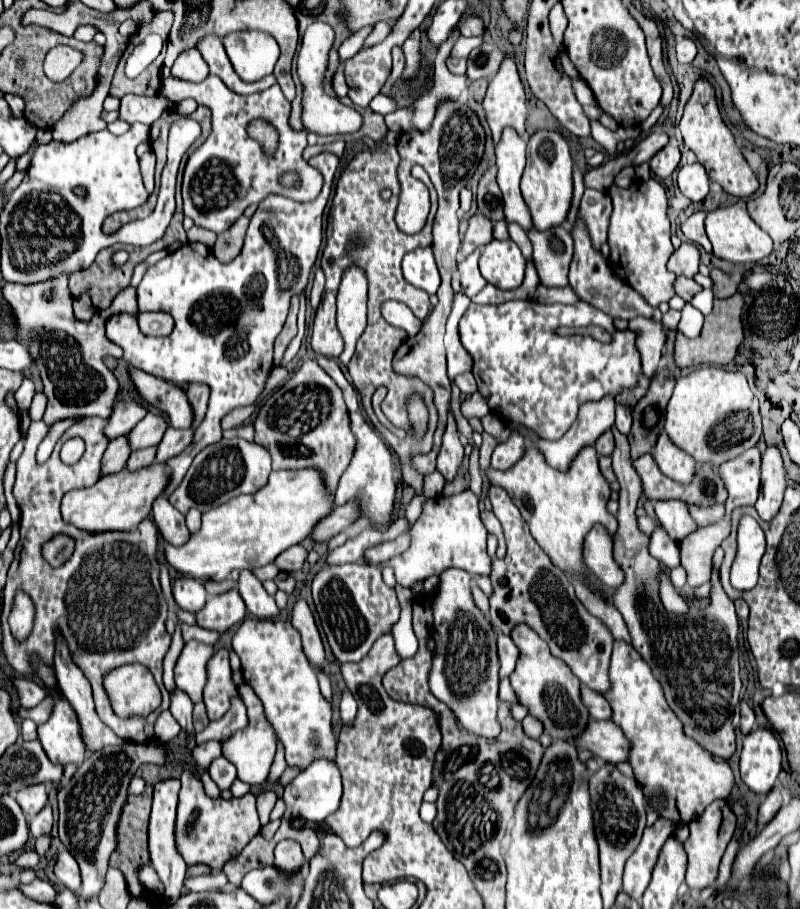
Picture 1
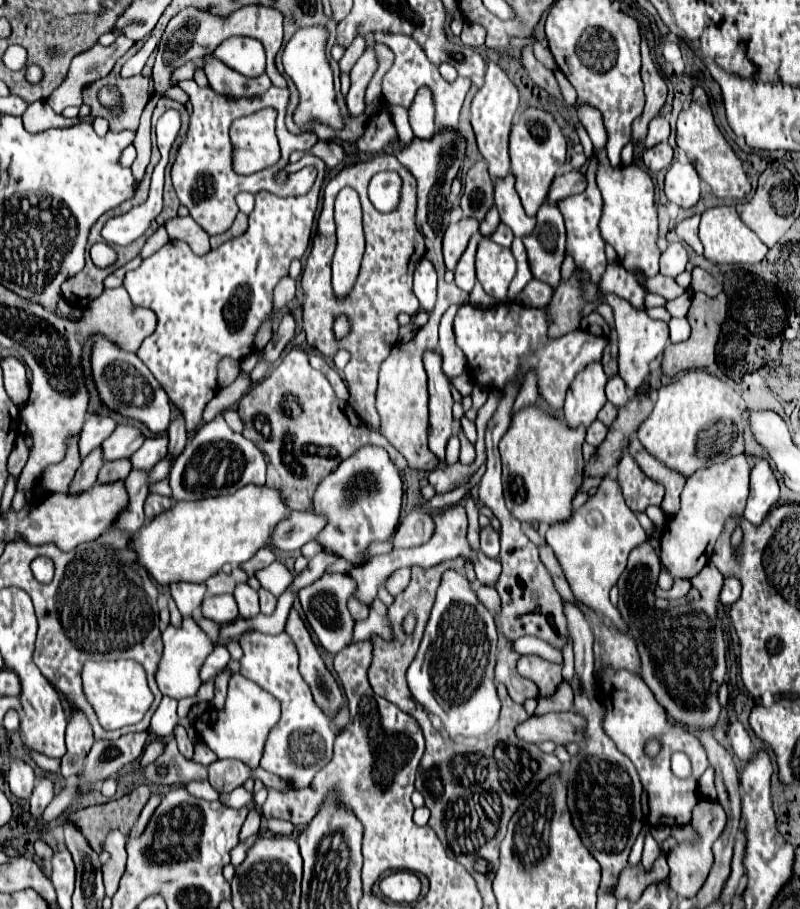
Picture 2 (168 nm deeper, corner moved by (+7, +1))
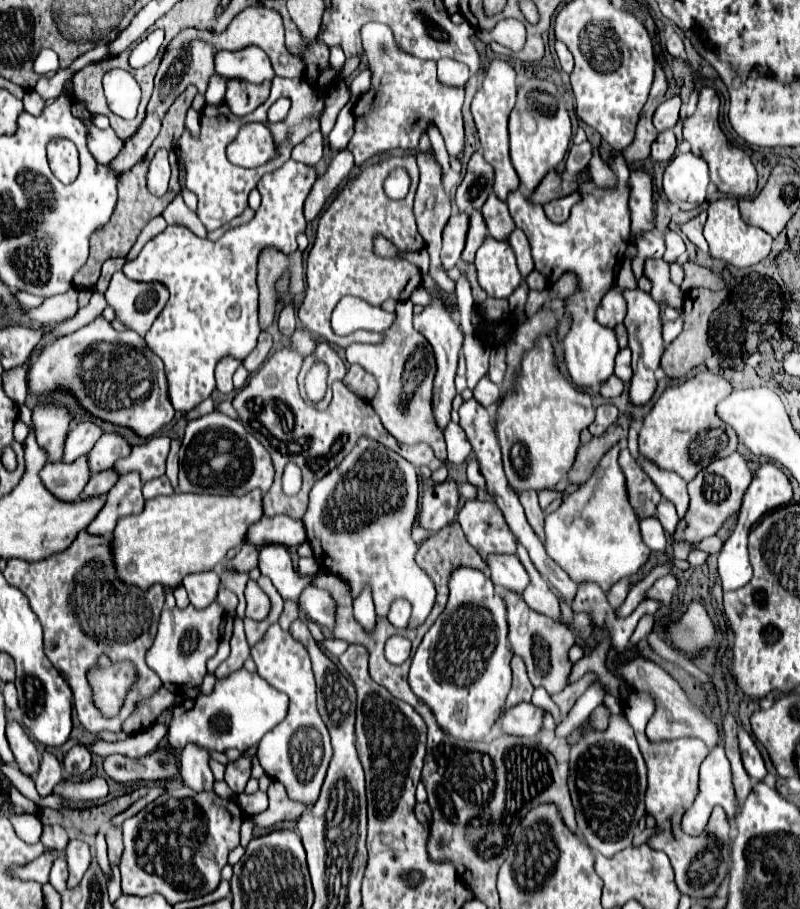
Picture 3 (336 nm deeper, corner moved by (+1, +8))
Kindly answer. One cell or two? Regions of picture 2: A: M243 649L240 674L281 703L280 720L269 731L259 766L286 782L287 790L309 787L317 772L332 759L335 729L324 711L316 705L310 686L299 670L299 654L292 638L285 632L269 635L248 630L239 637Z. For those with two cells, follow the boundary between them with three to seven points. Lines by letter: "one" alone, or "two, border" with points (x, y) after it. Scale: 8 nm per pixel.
A: one

